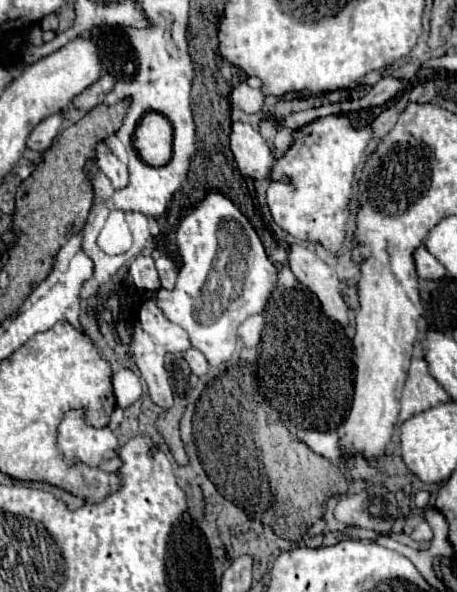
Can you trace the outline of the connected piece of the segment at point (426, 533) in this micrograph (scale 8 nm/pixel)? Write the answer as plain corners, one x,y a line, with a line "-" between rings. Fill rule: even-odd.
421,522
421,526
417,526
415,530
413,530
413,534
411,534
415,540
423,540
423,542
429,542
429,540
433,540
433,530
431,530
431,526
427,524
427,522

